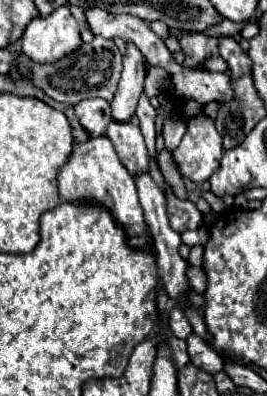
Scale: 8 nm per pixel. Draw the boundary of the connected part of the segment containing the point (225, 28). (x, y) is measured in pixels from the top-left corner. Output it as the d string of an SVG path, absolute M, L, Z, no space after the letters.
M224 19L220 25L210 27L204 35L208 35L208 37L218 37L218 35L234 35L240 27L242 27L240 23L230 23L228 19Z

